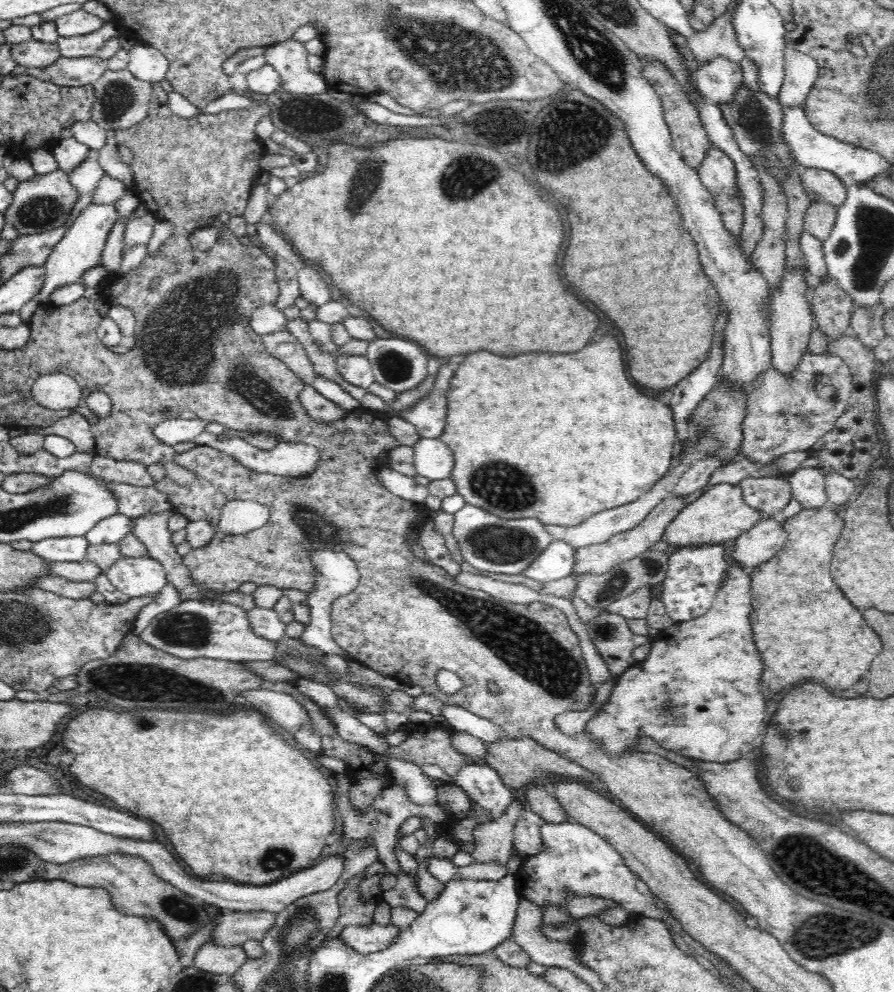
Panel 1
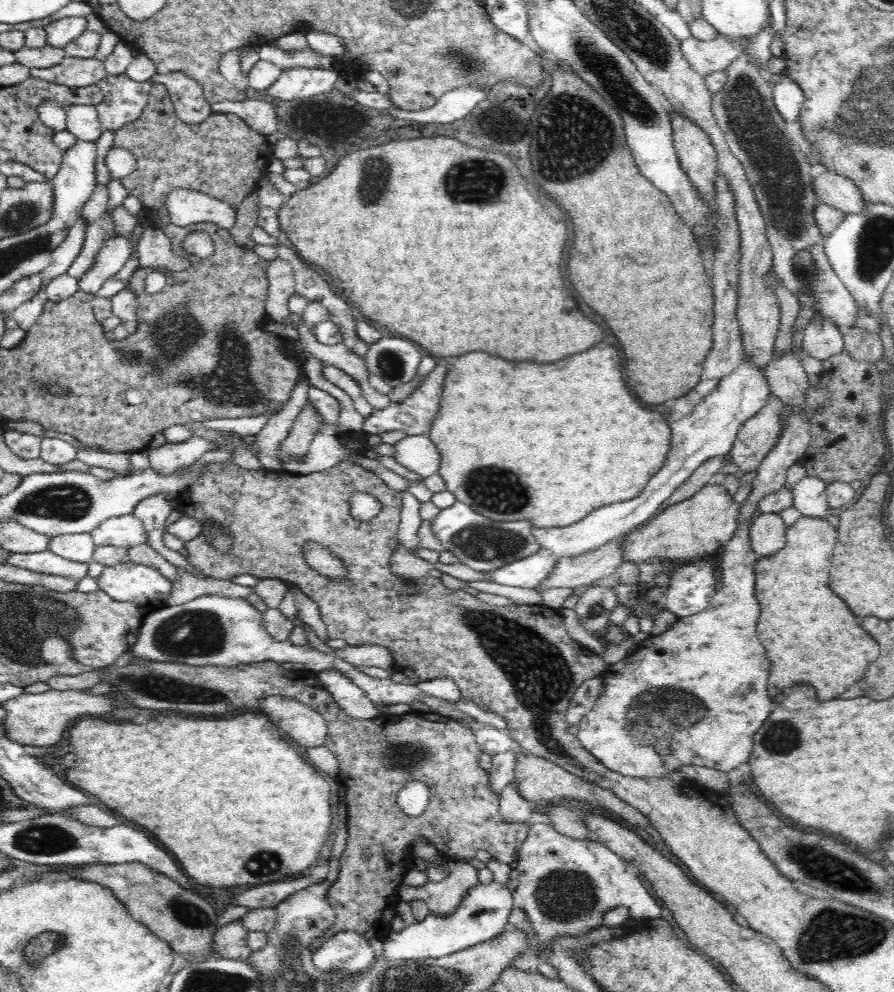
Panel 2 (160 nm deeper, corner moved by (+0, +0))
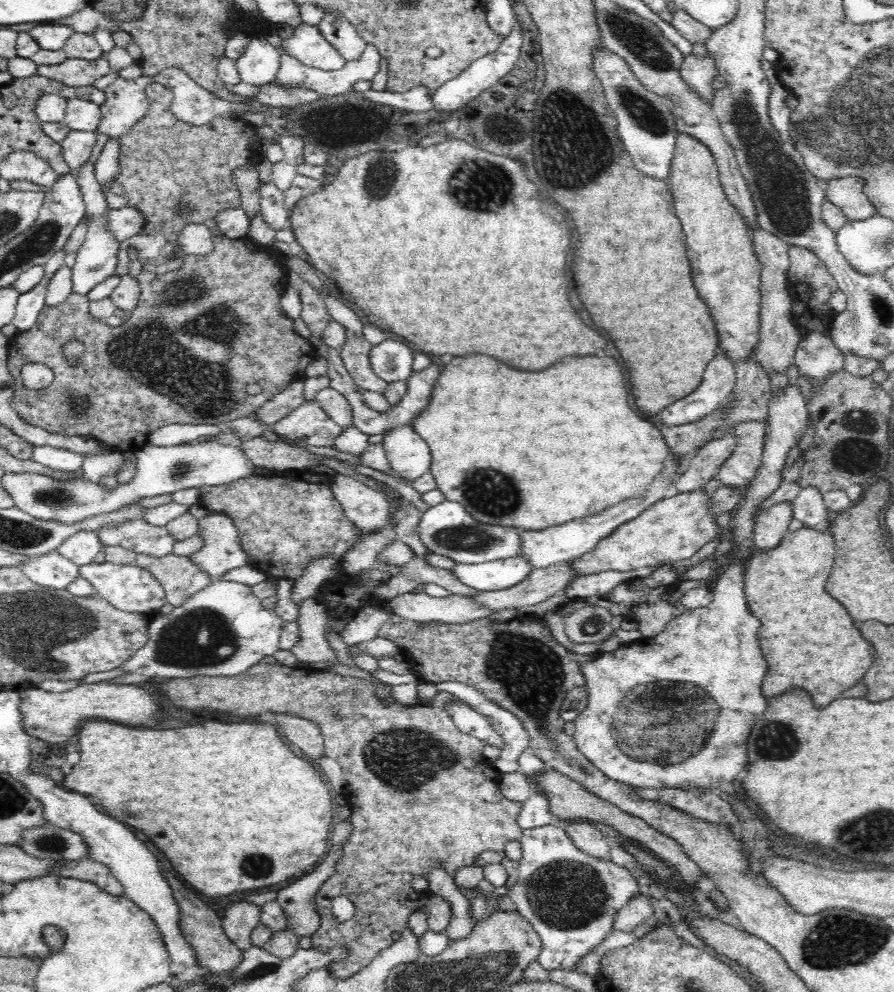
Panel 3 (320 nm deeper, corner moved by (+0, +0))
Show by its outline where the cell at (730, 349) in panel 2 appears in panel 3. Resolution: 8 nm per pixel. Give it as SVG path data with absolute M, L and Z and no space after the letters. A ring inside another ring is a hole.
M718 350L715 358L704 370L702 384L686 398L664 407L662 414L658 414L656 418L662 420L664 426L680 426L702 420L713 413L733 391L736 382L735 366L726 357L726 352Z

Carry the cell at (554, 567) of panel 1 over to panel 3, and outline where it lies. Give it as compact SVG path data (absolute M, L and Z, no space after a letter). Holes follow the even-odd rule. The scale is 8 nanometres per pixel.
M521 556L482 564L456 563L451 568L462 584L482 591L510 588L522 582L532 569L533 566Z

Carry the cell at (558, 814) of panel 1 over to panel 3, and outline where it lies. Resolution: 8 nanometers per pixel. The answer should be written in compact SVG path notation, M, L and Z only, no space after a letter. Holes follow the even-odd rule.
M570 821L565 831L579 850L600 860L611 860L610 844L592 824L587 821Z

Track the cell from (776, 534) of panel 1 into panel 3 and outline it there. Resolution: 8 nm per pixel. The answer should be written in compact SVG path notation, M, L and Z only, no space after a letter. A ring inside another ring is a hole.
M791 502L776 503L770 508L760 510L753 530L755 546L763 551L776 548L788 531L792 518Z

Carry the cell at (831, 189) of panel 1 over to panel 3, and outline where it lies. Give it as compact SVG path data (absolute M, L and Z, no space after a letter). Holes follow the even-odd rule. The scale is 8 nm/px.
M856 175L827 181L827 199L844 211L848 221L864 221L876 216L876 207L864 192L865 182Z

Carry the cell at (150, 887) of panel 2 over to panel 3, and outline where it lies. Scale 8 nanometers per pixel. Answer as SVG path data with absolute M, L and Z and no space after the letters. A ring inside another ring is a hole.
M164 870L162 875L168 879L168 883L172 887L172 893L174 893L174 899L176 899L176 903L180 907L180 922L178 922L180 923L180 931L184 933L186 941L196 951L196 957L198 957L200 965L214 974L232 972L242 962L244 952L224 932L223 926L221 925L221 917L210 906L204 904L192 890L188 890L184 886L184 882L180 882L174 874L168 874Z

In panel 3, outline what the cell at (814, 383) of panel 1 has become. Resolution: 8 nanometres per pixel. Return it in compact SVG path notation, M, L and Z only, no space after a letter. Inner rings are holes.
M763 420L742 422L734 427L736 433L736 448L722 463L714 480L720 480L722 485L746 489L754 480L760 464L765 445L767 429Z

